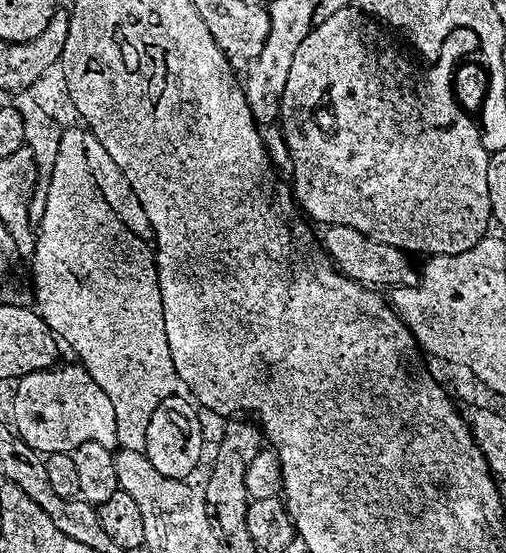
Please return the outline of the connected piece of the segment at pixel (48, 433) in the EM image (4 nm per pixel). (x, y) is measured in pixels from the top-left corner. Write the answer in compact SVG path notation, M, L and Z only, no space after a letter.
M71 363L65 368L53 366L43 372L28 372L15 381L16 393L12 396L12 416L16 419L14 428L28 447L37 454L72 454L85 444L97 444L110 449L115 449L118 445L118 422L114 418L114 406L110 406L110 398L106 398L106 390L102 390L102 386L94 382L94 378L85 370L83 364Z

